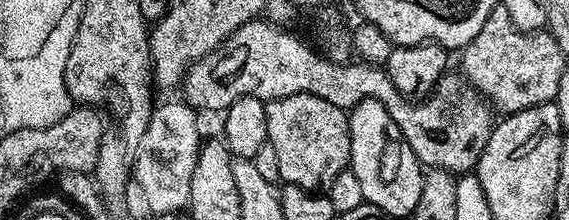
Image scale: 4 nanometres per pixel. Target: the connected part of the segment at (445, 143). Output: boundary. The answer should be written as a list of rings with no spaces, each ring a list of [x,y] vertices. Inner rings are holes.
[[[254,20],[243,24],[221,46],[217,46],[207,56],[203,56],[185,74],[183,83],[184,101],[188,102],[194,110],[218,110],[224,112],[229,109],[235,100],[243,96],[255,96],[272,100],[286,98],[296,94],[310,94],[327,100],[327,104],[335,104],[343,111],[350,111],[365,98],[374,98],[387,108],[391,120],[399,128],[401,135],[407,140],[407,144],[415,152],[415,156],[421,161],[422,167],[434,170],[447,170],[454,176],[460,176],[472,171],[477,161],[483,156],[483,148],[487,148],[487,140],[491,136],[495,125],[495,110],[487,101],[484,94],[479,93],[460,72],[446,72],[444,76],[434,84],[433,89],[420,100],[410,100],[401,94],[391,84],[391,80],[380,66],[371,66],[360,60],[350,61],[348,64],[331,62],[322,56],[312,45],[304,46],[293,34],[288,34],[280,25],[269,20]]]

